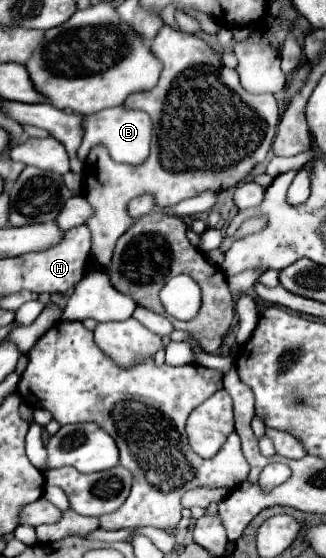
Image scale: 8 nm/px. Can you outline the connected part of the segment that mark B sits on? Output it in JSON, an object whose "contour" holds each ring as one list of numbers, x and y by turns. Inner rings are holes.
{"contour":[[124,106,108,108,108,110,102,110,84,118,84,140,78,148,78,160,84,162,88,158,88,152,94,146,102,144,110,150,110,156,116,162,142,164,150,152,150,138,152,138,152,120,148,114,138,112,138,110,128,110]]}

